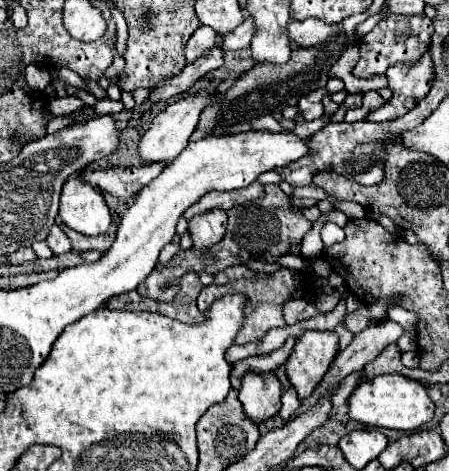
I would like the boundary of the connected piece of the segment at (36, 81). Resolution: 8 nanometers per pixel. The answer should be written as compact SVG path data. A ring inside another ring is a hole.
M34 63L26 67L24 77L26 77L26 83L28 83L32 89L36 89L36 91L44 91L46 85L52 81L50 75L48 75L48 71L46 71L44 67L40 67L40 65L34 65Z

